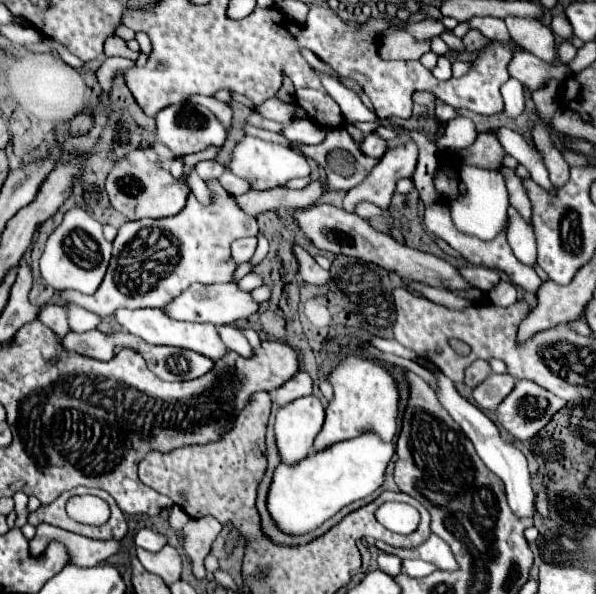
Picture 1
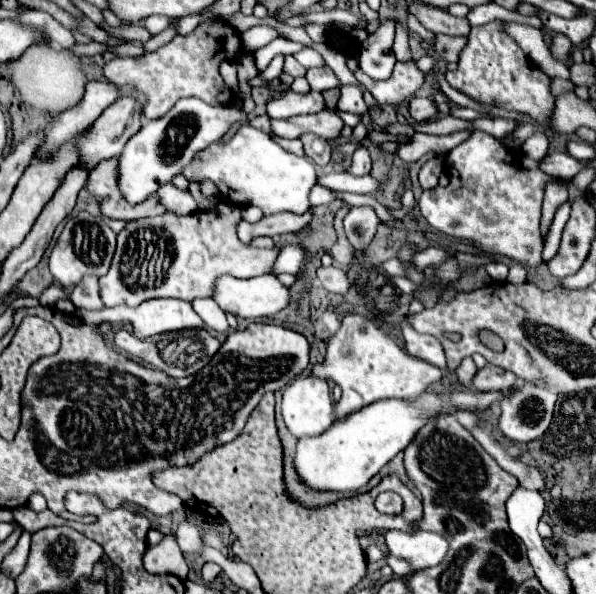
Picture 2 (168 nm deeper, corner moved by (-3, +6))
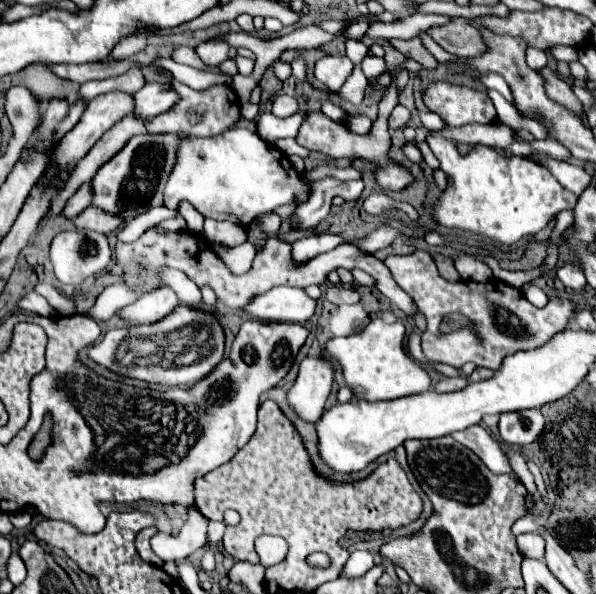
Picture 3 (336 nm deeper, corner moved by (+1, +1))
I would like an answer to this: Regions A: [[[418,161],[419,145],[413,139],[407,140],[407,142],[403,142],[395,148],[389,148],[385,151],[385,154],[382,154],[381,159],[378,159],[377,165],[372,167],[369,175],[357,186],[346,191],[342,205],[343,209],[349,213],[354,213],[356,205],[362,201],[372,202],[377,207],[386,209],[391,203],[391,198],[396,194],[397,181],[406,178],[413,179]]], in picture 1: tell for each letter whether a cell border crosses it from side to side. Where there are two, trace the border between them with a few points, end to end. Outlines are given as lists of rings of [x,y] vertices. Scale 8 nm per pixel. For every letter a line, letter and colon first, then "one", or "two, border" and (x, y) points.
A: one

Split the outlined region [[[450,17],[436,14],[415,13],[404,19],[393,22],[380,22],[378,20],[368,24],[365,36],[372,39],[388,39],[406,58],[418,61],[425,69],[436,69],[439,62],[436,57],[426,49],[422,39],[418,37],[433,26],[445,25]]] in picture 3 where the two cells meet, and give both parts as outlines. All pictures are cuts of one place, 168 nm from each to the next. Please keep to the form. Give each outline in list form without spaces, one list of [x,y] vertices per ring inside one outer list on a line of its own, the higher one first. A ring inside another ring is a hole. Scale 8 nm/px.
[[[415,13],[393,22],[380,22],[374,19],[373,23],[368,24],[365,36],[376,40],[410,40],[433,26],[445,25],[447,21],[450,21],[450,17],[425,13]]]
[[[414,37],[414,39],[410,40],[392,39],[389,41],[395,49],[403,55],[406,55],[406,58],[409,57],[414,61],[418,61],[425,69],[433,70],[438,67],[439,62],[436,60],[436,57],[426,49],[420,37]]]

